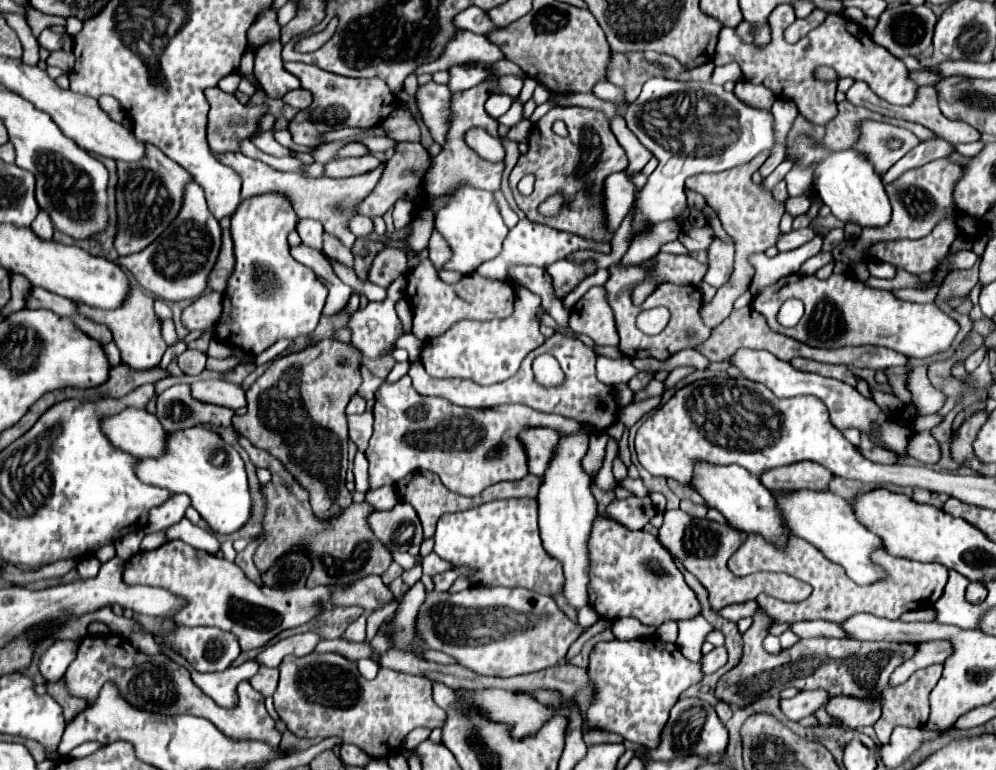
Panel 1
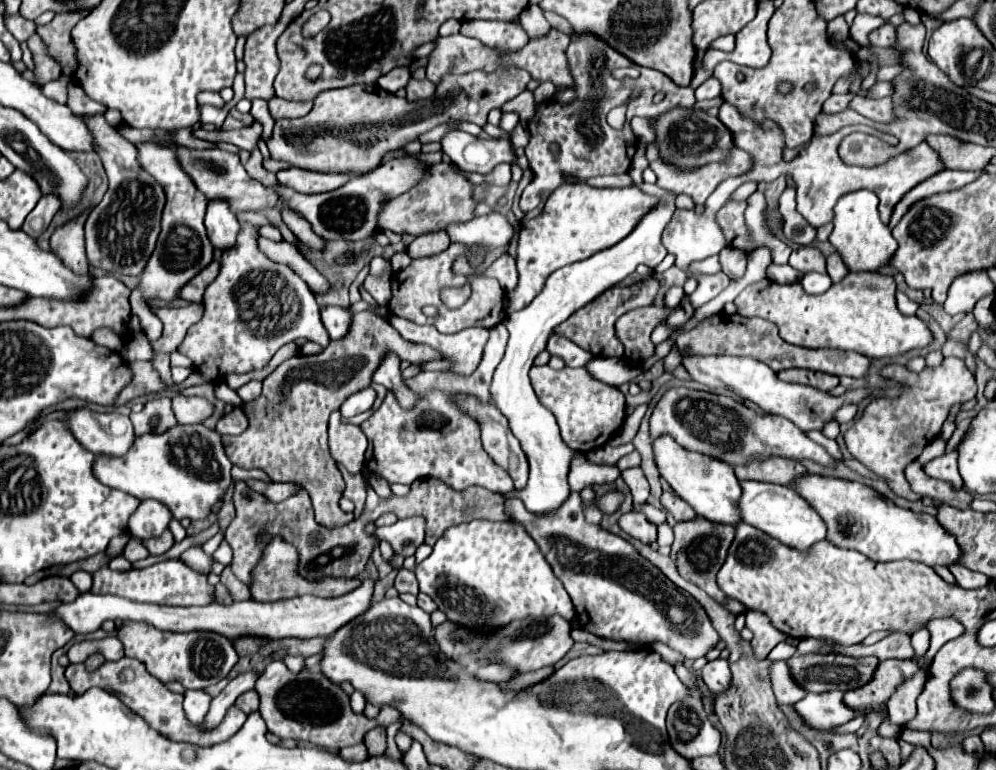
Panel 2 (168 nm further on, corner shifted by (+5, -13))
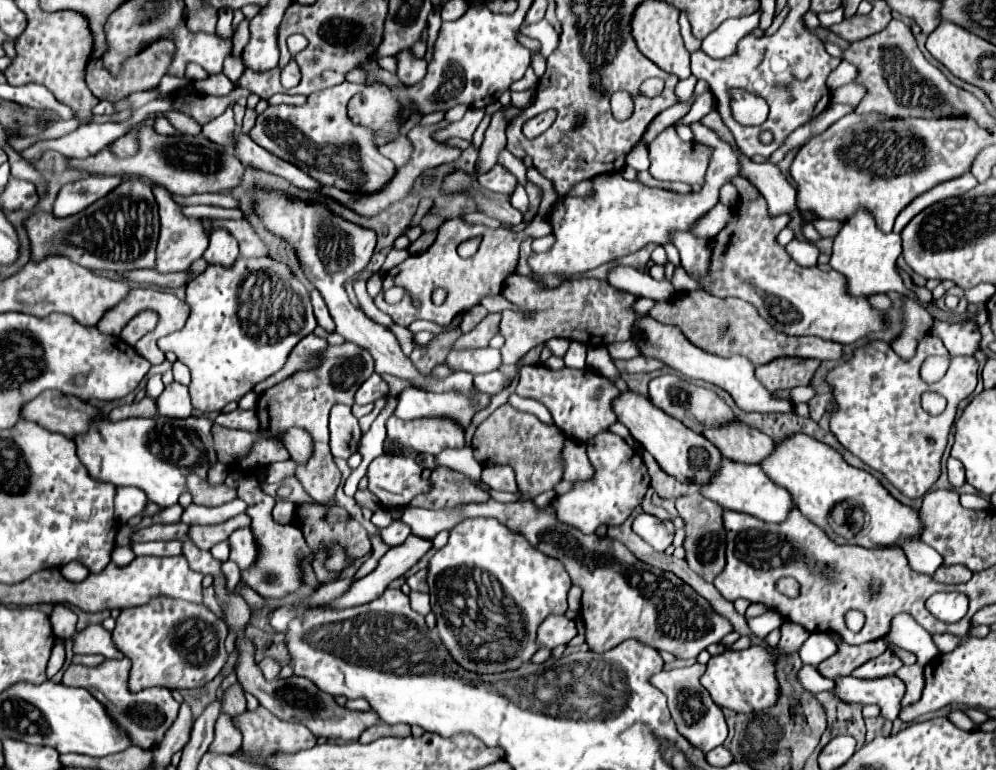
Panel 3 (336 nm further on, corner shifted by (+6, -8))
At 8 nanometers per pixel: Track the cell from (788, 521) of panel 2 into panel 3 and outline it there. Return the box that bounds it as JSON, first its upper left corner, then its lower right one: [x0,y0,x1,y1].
[697,458,795,522]

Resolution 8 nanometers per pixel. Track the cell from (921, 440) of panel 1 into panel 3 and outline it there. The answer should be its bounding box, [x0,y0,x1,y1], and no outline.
[947,458,965,488]

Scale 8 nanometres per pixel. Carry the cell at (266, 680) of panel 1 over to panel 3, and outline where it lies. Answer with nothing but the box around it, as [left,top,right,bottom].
[221,684,247,716]

